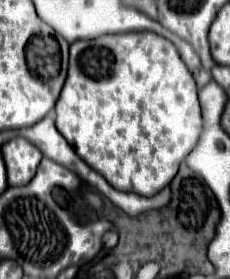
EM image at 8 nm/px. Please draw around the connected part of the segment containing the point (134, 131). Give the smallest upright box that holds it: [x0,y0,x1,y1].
[55,31,203,197]

